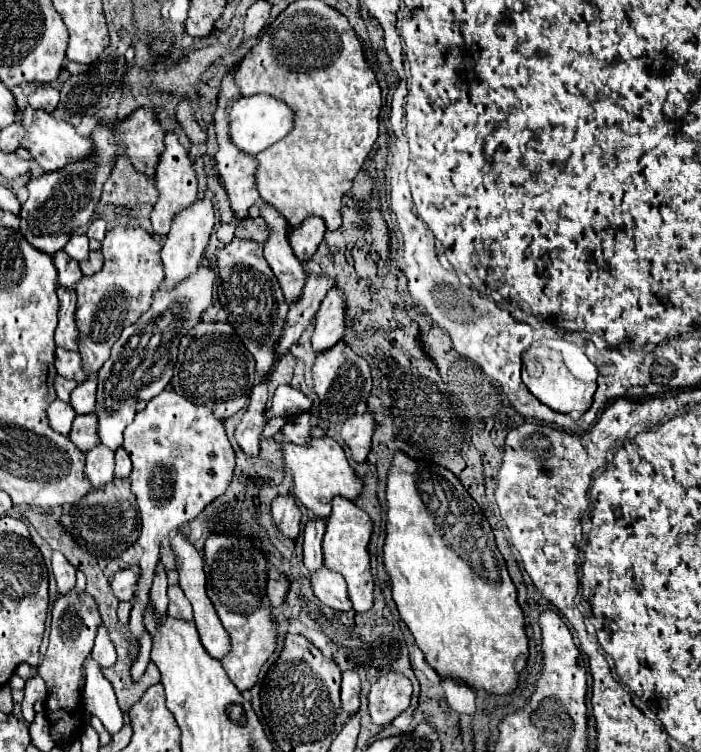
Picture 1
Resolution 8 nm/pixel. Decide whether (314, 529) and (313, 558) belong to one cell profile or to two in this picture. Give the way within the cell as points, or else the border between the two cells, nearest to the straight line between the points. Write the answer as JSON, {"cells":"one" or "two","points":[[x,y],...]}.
{"cells":"one","points":[[310,544]]}

